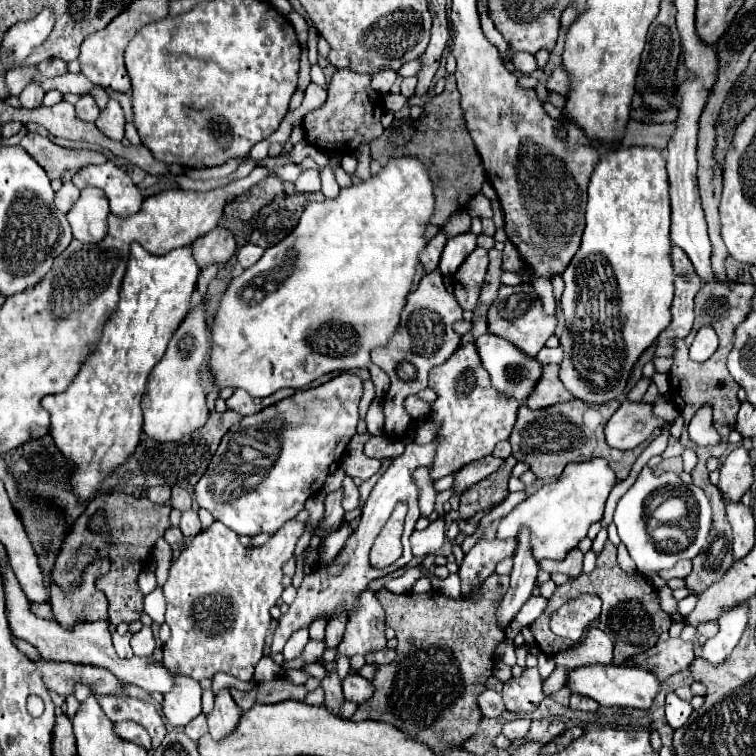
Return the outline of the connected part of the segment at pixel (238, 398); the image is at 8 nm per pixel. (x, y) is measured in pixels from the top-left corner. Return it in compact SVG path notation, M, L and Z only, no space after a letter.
M236 389L236 391L232 393L232 397L226 401L226 405L228 405L228 409L238 411L240 415L252 415L252 413L258 413L262 407L268 407L270 403L276 403L276 401L292 395L292 391L280 391L280 393L276 393L276 395L268 397L268 399L256 399L256 397L252 397L252 395L248 395L246 391Z

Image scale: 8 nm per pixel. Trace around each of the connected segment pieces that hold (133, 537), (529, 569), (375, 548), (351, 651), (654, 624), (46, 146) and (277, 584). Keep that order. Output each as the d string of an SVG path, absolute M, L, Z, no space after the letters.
M102 493L98 497L94 497L90 501L90 505L86 507L86 511L76 519L72 531L66 535L60 553L56 557L54 569L52 569L52 579L54 583L62 589L62 591L70 591L76 589L80 585L80 577L86 569L86 565L90 565L90 561L96 561L98 557L108 557L110 559L110 573L106 577L102 577L98 581L98 589L102 589L110 601L110 623L116 627L120 623L132 623L132 621L140 621L140 615L144 613L144 595L138 589L138 575L142 569L148 567L150 563L150 551L154 549L154 543L164 535L164 531L168 527L172 527L168 515L170 515L170 503L166 505L154 505L152 501L148 501L146 497L142 499L116 499L116 493Z
M528 529L520 535L520 547L514 555L514 569L510 573L510 589L506 591L506 597L502 597L502 605L498 605L498 627L506 629L516 613L522 609L522 605L528 601L528 597L534 591L534 581L538 575L538 563L532 559L530 543L528 543Z
M398 503L396 509L392 511L388 523L382 527L380 535L376 537L376 541L370 549L370 565L374 565L376 569L388 567L398 559L406 509L408 509L406 503Z
M372 591L360 595L358 609L350 615L342 643L338 645L336 659L340 655L368 655L386 647L386 613Z
M606 541L602 553L598 555L596 569L590 575L576 577L572 583L558 585L554 595L550 597L548 609L530 625L530 629L532 629L534 637L536 637L536 643L542 649L542 653L546 653L546 655L554 653L554 645L552 645L554 633L548 627L550 613L556 611L564 601L568 601L572 597L578 597L580 593L594 593L596 597L602 599L602 613L594 621L594 627L602 629L612 639L614 653L616 653L616 663L622 663L624 659L628 659L628 657L632 657L636 653L642 653L644 649L650 649L658 641L658 635L672 625L672 619L668 617L668 613L664 613L660 609L654 585L650 585L648 579L642 573L626 573L626 571L622 571L618 561L616 561L616 545Z
M26 135L20 141L20 147L26 149L26 153L30 153L30 157L48 173L48 177L60 179L62 183L70 181L80 167L106 161L102 153L88 151L88 149L82 151L62 149L42 135Z
M290 519L272 535L268 543L252 551L244 549L238 535L220 521L214 521L198 537L194 537L188 549L184 549L176 563L170 567L168 581L164 583L164 595L168 603L166 623L172 631L170 641L164 645L164 665L168 669L178 669L180 675L188 675L196 681L212 679L218 671L234 675L242 681L252 681L254 667L262 659L266 633L272 623L270 607L280 599L284 589L282 565L294 555L294 547L302 531L304 523Z

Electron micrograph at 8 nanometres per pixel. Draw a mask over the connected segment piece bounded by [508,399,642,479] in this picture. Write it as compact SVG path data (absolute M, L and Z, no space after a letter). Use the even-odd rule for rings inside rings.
M566 401L560 405L550 405L546 409L532 411L526 405L520 405L518 409L518 419L510 435L510 445L512 445L512 455L518 461L528 461L530 469L536 473L538 479L546 477L560 477L564 467L568 463L578 463L578 461L588 461L594 457L602 457L610 461L610 467L614 469L618 479L626 479L636 457L642 453L642 447L634 451L618 451L606 445L604 441L604 425L606 421L614 415L614 409L618 407L618 401L610 401L610 405L586 405L584 401ZM590 415L598 415L598 425L592 423Z

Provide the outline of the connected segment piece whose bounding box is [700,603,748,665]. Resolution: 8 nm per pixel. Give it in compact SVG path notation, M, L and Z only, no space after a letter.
M746 603L726 611L722 615L722 619L718 621L718 625L720 625L718 635L704 643L700 657L704 661L708 661L710 665L722 665L722 661L726 661L726 657L730 657L730 653L734 651L734 647L738 645L738 641L744 633L746 615L748 615Z

